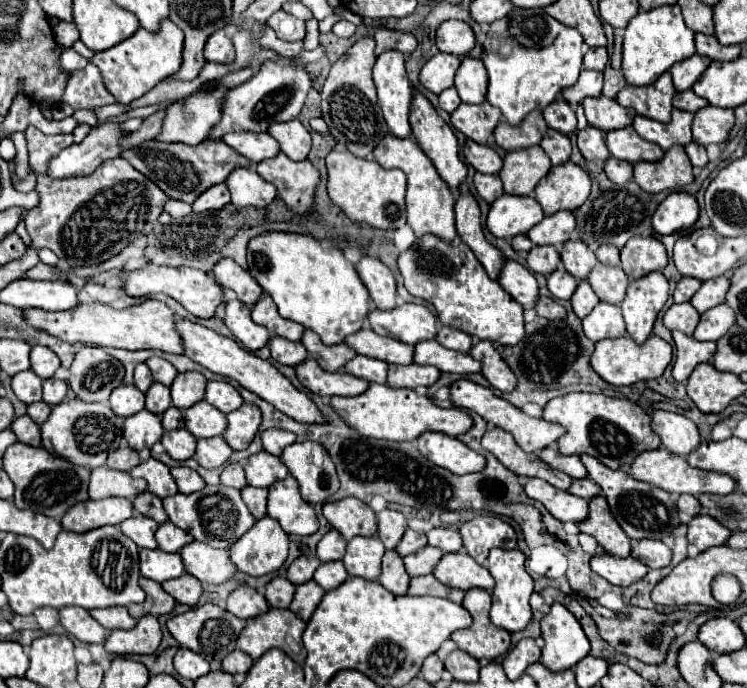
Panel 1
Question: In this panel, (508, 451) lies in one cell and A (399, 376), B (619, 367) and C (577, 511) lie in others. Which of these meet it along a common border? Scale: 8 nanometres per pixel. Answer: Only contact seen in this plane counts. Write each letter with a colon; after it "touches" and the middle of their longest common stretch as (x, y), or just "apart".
A: apart
B: apart
C: touches (548, 482)

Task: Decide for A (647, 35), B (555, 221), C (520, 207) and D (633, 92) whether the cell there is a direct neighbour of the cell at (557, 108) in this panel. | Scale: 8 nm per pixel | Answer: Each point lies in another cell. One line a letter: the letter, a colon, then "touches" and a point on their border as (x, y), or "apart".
A: apart
B: apart
C: apart
D: apart

